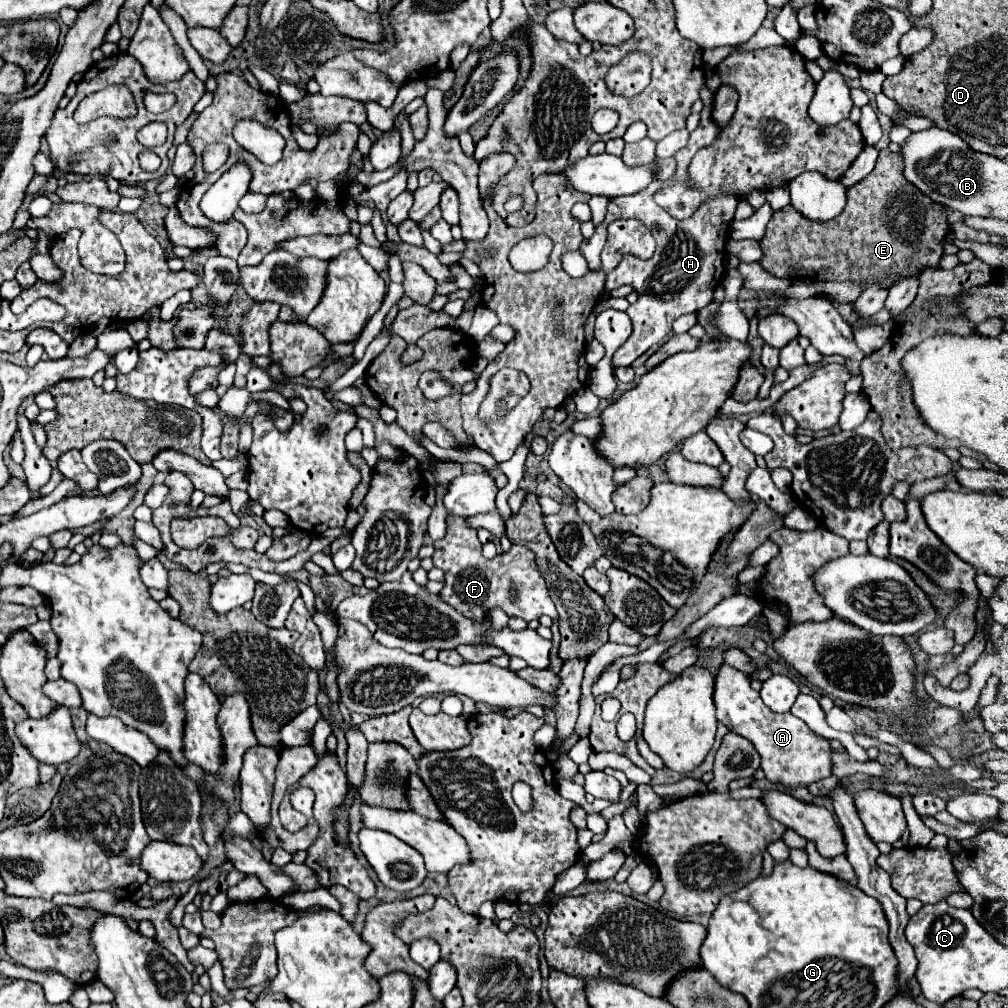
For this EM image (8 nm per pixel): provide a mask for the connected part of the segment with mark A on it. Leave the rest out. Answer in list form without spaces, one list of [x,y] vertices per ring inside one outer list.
[[[720,664],[714,678],[714,704],[718,722],[722,722],[730,732],[754,744],[762,758],[762,770],[770,782],[780,782],[786,788],[798,788],[810,786],[812,782],[818,782],[832,774],[832,754],[828,740],[814,734],[806,722],[794,714],[776,714],[768,710],[760,694],[750,686],[750,678],[744,672],[728,664]]]

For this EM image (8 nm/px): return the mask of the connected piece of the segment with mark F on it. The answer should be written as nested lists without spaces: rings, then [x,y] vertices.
[[[448,516],[446,518],[446,536],[444,540],[440,542],[434,542],[434,556],[432,556],[432,562],[436,568],[444,570],[444,578],[446,578],[446,586],[442,588],[440,592],[440,598],[444,598],[444,602],[448,602],[450,606],[454,606],[456,610],[460,610],[466,618],[472,618],[472,620],[484,620],[488,616],[488,612],[496,606],[500,606],[508,616],[520,616],[524,618],[526,622],[530,620],[538,620],[542,614],[548,614],[552,620],[558,618],[556,614],[556,608],[554,608],[554,602],[548,594],[548,586],[546,586],[546,580],[544,576],[540,574],[538,566],[536,566],[536,558],[534,554],[524,548],[524,546],[512,546],[512,550],[508,554],[502,554],[494,560],[486,560],[482,556],[482,544],[476,536],[476,530],[470,528],[464,518],[456,518],[456,516]]]

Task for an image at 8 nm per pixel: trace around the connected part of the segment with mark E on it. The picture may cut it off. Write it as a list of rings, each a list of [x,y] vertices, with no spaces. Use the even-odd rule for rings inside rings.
[[[880,150],[874,170],[872,170],[864,180],[860,180],[858,184],[854,184],[852,188],[848,188],[848,204],[846,204],[846,208],[842,210],[842,214],[840,214],[838,218],[828,220],[828,222],[812,222],[812,220],[804,218],[802,214],[798,214],[792,206],[782,208],[782,210],[776,212],[776,214],[772,216],[772,220],[768,222],[766,236],[764,236],[764,240],[760,242],[762,252],[764,252],[764,258],[760,260],[760,264],[762,264],[770,274],[780,276],[780,278],[810,278],[810,280],[828,280],[828,282],[830,282],[830,280],[832,280],[832,282],[866,282],[868,278],[876,278],[878,284],[884,286],[884,288],[892,288],[900,278],[918,278],[918,274],[920,274],[922,270],[926,270],[926,268],[938,268],[940,258],[942,258],[942,254],[944,254],[946,236],[948,236],[948,232],[950,232],[950,228],[948,228],[948,214],[946,214],[944,206],[936,204],[936,202],[930,200],[926,194],[922,194],[914,184],[910,184],[910,182],[904,178],[902,170],[904,170],[904,164],[902,164],[902,156],[900,156],[900,154],[894,154],[894,152],[890,152],[890,150]]]

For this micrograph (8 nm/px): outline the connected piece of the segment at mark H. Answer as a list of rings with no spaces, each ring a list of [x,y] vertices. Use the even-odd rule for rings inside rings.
[[[655,180],[650,186],[646,186],[644,190],[636,192],[632,196],[612,198],[608,204],[606,220],[600,226],[596,226],[592,240],[582,244],[582,252],[588,260],[590,270],[600,270],[602,268],[600,252],[606,242],[606,236],[608,236],[606,226],[610,222],[620,220],[620,218],[638,218],[656,234],[656,242],[658,242],[656,260],[642,262],[636,258],[626,258],[624,262],[620,262],[614,270],[610,270],[606,274],[606,288],[618,288],[618,286],[628,284],[638,292],[636,304],[626,310],[628,314],[632,310],[636,310],[632,314],[636,314],[634,318],[638,318],[638,322],[636,322],[638,326],[634,326],[632,336],[626,340],[626,344],[622,344],[614,352],[612,362],[616,366],[630,366],[652,344],[658,344],[664,338],[668,338],[672,332],[672,322],[678,316],[682,316],[686,312],[696,312],[696,310],[702,310],[704,306],[708,306],[712,302],[714,286],[720,284],[720,278],[726,272],[724,244],[728,240],[728,232],[730,232],[730,224],[732,224],[738,200],[732,194],[722,194],[722,198],[718,196],[718,198],[702,204],[692,218],[676,220],[668,212],[664,212],[660,206],[656,206],[656,202],[652,198],[654,192],[658,192],[664,186],[666,186],[666,182]],[[670,240],[672,240],[672,248],[670,248]],[[650,278],[652,278],[652,290],[650,290]]]

